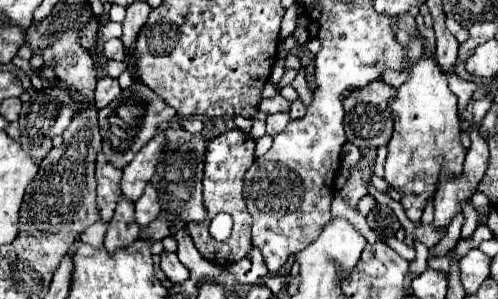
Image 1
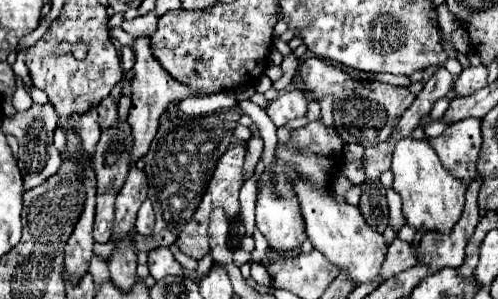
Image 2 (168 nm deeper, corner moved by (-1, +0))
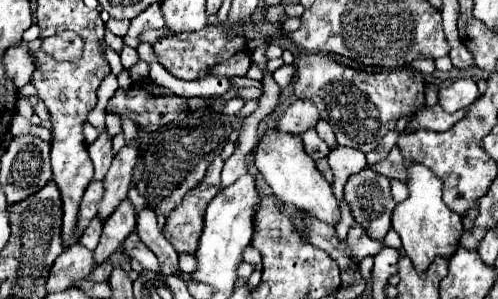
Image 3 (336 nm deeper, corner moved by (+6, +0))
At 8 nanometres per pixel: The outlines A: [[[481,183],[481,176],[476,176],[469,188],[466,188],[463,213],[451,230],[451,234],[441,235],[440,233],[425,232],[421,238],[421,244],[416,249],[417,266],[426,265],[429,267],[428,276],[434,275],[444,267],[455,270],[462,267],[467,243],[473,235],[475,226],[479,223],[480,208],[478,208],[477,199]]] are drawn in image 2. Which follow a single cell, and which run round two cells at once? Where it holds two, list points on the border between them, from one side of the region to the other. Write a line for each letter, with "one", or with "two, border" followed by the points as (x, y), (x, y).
A: one

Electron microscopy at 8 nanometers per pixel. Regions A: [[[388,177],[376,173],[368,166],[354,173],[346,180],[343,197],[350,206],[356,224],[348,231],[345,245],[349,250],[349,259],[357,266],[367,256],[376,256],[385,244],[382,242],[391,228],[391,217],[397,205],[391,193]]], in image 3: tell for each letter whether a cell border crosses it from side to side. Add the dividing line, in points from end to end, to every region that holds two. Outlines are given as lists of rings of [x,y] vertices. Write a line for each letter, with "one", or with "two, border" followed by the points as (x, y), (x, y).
A: two, border (356, 224), (370, 237), (381, 241)

